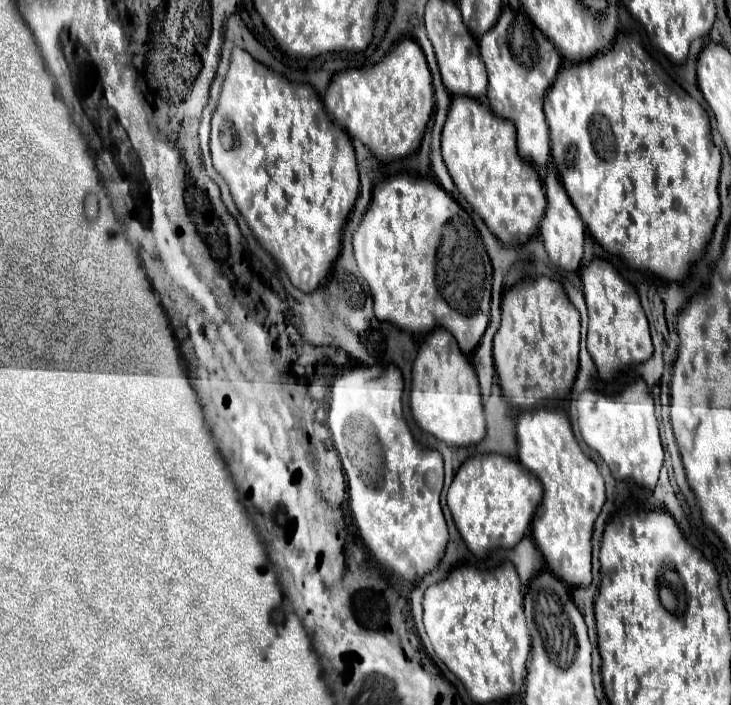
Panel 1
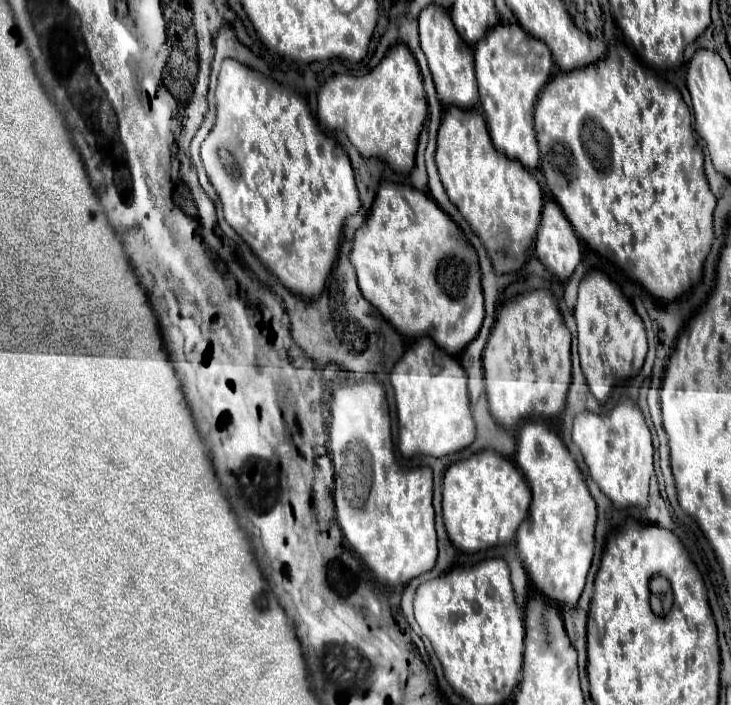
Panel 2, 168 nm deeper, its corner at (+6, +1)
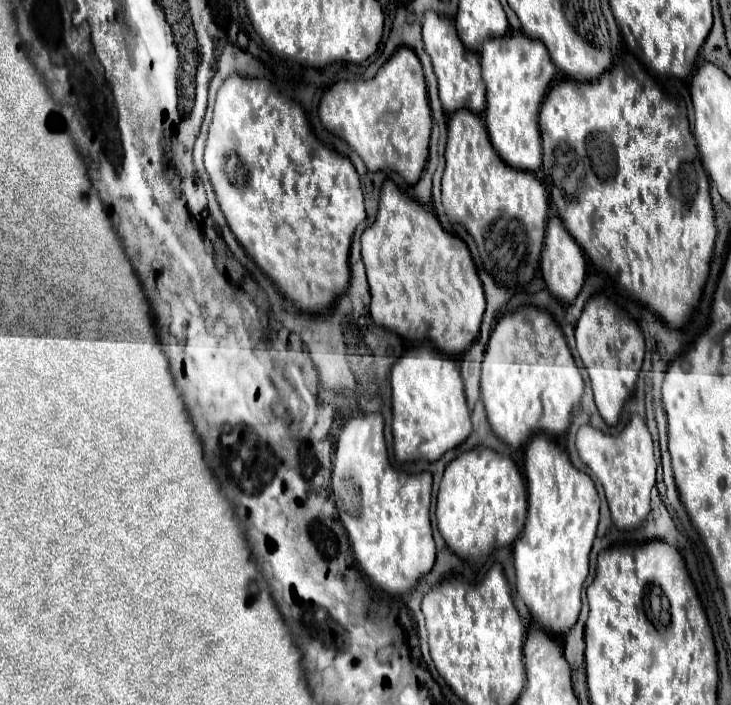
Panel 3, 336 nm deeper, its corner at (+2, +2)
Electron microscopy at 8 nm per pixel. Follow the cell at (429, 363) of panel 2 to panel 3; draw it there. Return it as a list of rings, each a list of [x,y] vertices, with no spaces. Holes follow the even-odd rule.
[[[430,345],[412,349],[404,353],[392,367],[390,383],[392,383],[392,437],[394,437],[394,455],[398,461],[418,461],[418,459],[436,461],[446,451],[466,441],[466,437],[472,431],[472,423],[464,397],[462,377],[458,373],[458,365],[454,359],[438,353]]]

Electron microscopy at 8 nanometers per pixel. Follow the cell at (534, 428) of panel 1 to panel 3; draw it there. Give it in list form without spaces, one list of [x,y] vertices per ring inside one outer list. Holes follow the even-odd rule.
[[[534,437],[526,447],[526,485],[528,485],[528,517],[520,537],[514,543],[516,595],[524,601],[532,619],[554,635],[566,635],[580,615],[580,593],[588,575],[588,555],[596,537],[600,497],[588,475],[578,471],[568,455],[548,437]]]

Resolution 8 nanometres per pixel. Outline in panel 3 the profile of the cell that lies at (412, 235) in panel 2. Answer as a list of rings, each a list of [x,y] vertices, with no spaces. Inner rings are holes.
[[[386,181],[382,187],[376,221],[362,233],[362,259],[372,297],[370,317],[376,325],[394,331],[408,341],[428,341],[448,357],[464,353],[476,341],[486,301],[466,243],[448,235],[432,211],[406,197],[392,181]]]

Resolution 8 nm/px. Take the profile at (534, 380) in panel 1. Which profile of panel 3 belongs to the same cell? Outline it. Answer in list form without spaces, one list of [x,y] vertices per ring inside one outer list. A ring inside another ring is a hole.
[[[536,307],[506,313],[490,333],[482,361],[480,391],[488,423],[510,449],[520,449],[530,435],[562,435],[580,409],[584,379],[554,319]]]

